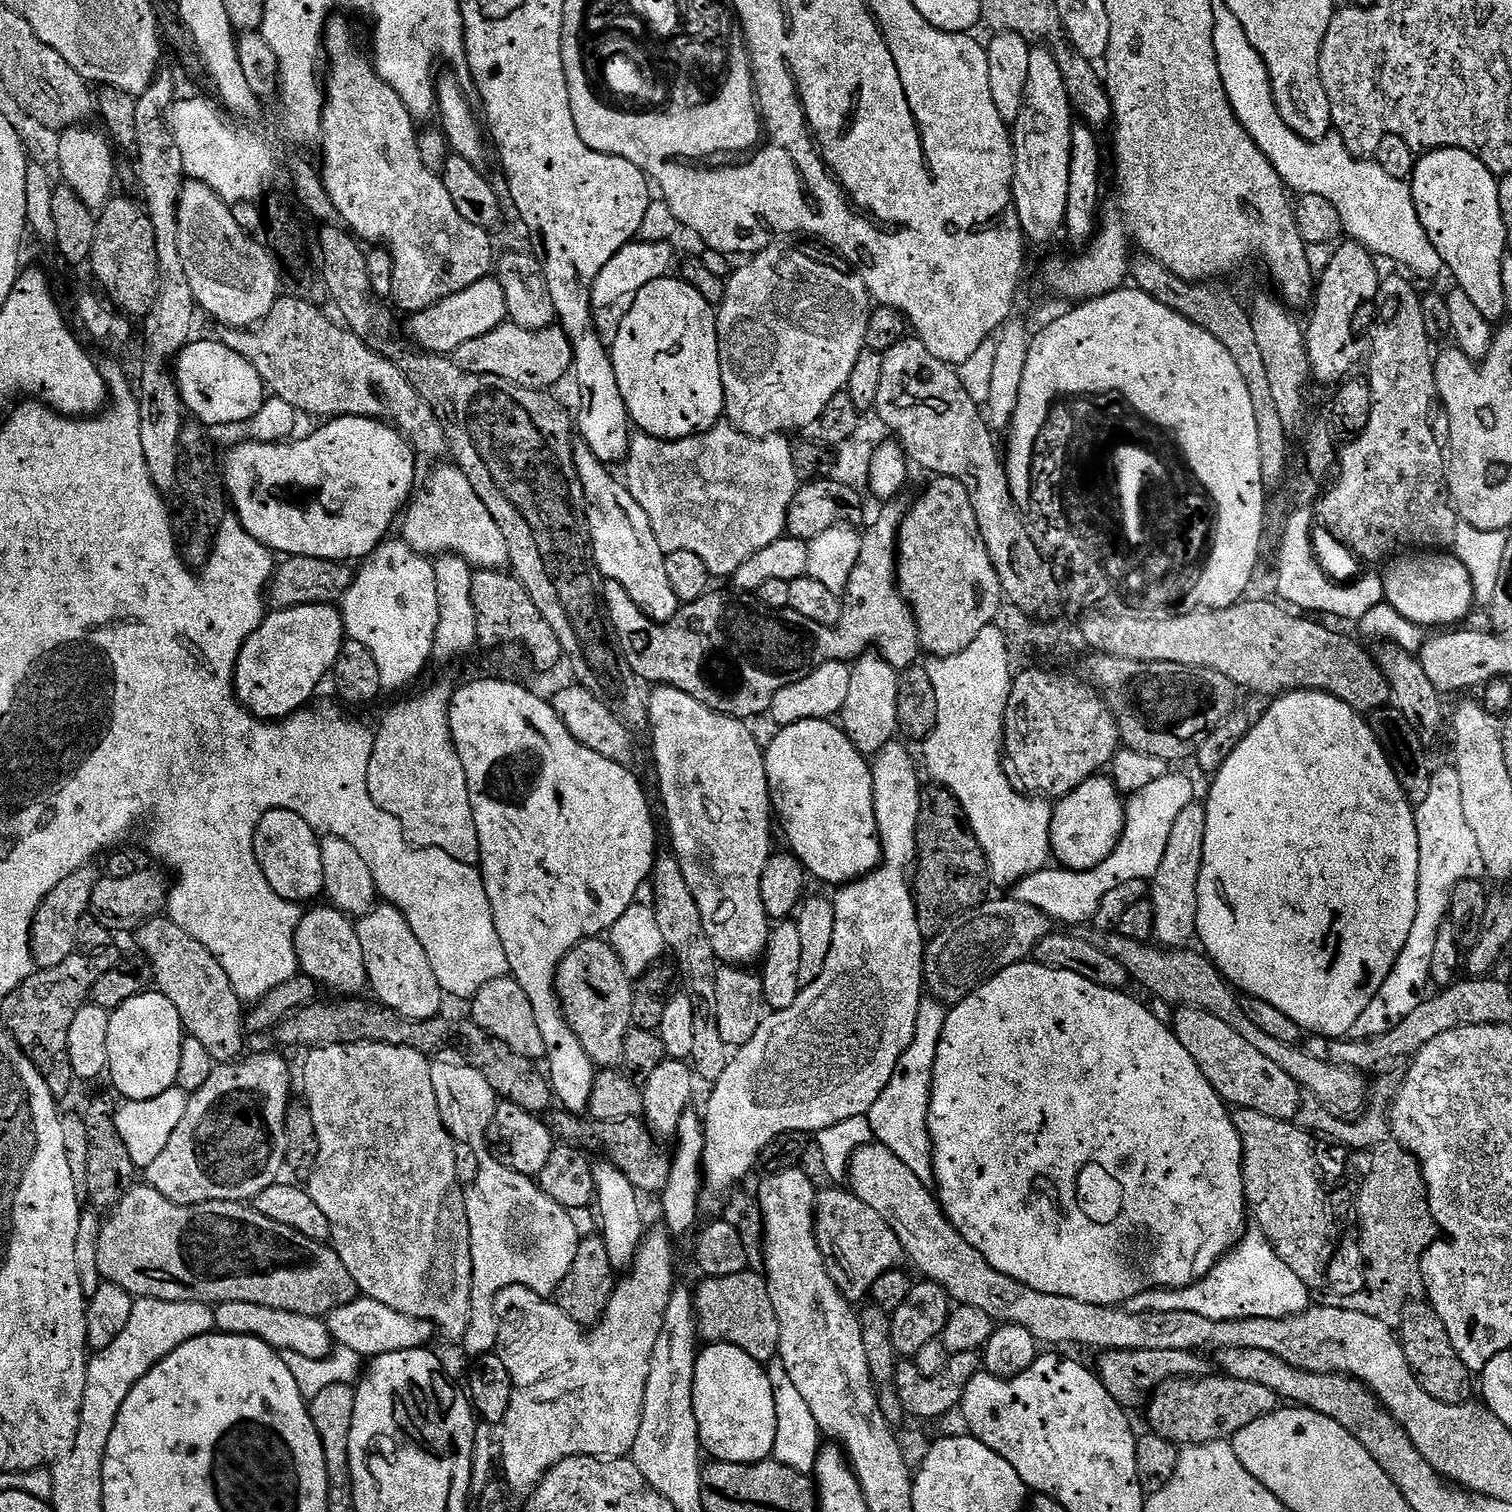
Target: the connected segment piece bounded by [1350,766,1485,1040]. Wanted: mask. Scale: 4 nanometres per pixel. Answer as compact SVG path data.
M1437 767L1433 771L1430 795L1427 796L1426 802L1415 805L1414 811L1418 830L1418 910L1414 914L1414 926L1410 926L1410 938L1406 938L1406 946L1402 954L1398 954L1398 962L1394 962L1394 970L1390 970L1390 978L1382 982L1382 990L1374 994L1374 1002L1370 1002L1366 1010L1362 1010L1362 1018L1354 1022L1350 1033L1353 1040L1376 1040L1380 1036L1385 1036L1387 1032L1393 1032L1403 1020L1414 1014L1414 1010L1418 1010L1420 1004L1425 1003L1424 991L1430 988L1432 978L1434 946L1438 942L1441 926L1449 919L1448 907L1452 901L1452 891L1462 882L1479 880L1485 875L1477 839L1474 838L1474 831L1466 822L1465 811L1462 808L1461 783L1455 767Z

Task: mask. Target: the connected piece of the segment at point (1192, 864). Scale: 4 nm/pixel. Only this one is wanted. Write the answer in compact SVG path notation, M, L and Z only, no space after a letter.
M1194 802L1178 814L1170 830L1170 842L1166 842L1166 854L1162 854L1162 866L1150 881L1150 899L1154 910L1154 937L1157 945L1169 950L1180 950L1191 940L1197 939L1196 919L1198 918L1198 878L1202 874L1202 858L1206 846L1205 805Z

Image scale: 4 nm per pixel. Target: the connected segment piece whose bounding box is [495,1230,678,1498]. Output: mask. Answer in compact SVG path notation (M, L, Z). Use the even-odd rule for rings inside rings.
M661 1230L661 1232L649 1231L645 1235L643 1242L640 1243L640 1248L636 1251L632 1267L625 1275L629 1276L625 1280L623 1277L617 1283L616 1289L612 1292L610 1302L604 1311L604 1317L591 1330L581 1328L580 1324L571 1320L555 1302L534 1294L534 1290L530 1290L526 1286L510 1286L496 1295L498 1338L496 1339L495 1351L500 1357L502 1366L506 1366L506 1370L512 1379L510 1406L506 1410L503 1425L498 1432L498 1460L502 1468L504 1464L502 1480L506 1485L507 1491L513 1497L521 1496L521 1498L527 1498L531 1496L532 1491L540 1483L541 1478L555 1464L562 1462L566 1458L574 1458L575 1456L624 1458L631 1453L634 1446L634 1438L638 1438L638 1426L642 1426L642 1402L646 1398L646 1378L650 1378L650 1358L654 1354L654 1345L658 1342L658 1334L662 1334L662 1326L666 1318L666 1306L670 1306L672 1292L678 1286L678 1280L676 1280L676 1256L672 1253L672 1243L674 1243L673 1237L664 1230Z

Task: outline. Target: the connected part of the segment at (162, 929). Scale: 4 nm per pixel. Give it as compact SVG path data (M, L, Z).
M167 918L146 921L135 929L135 936L137 946L144 951L143 959L151 967L155 987L174 1002L185 1033L198 1038L210 1050L213 1061L235 1061L245 1051L246 1008L238 994L234 994L234 986L230 986L230 978L218 958L202 942L190 938L182 926Z

